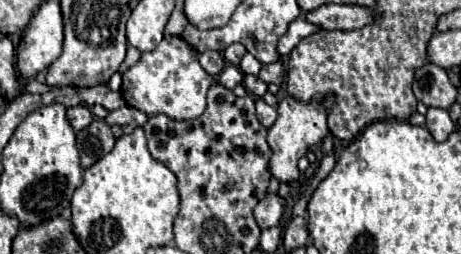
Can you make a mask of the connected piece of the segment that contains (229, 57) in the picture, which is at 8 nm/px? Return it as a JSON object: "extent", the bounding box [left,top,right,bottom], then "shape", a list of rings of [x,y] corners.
{"extent":[223,44,247,66],"shape":[[[231,44],[231,46],[223,52],[223,56],[225,56],[225,60],[227,60],[229,64],[239,66],[239,62],[241,62],[241,58],[243,58],[245,52],[247,52],[247,50],[245,50],[243,44]]]}

